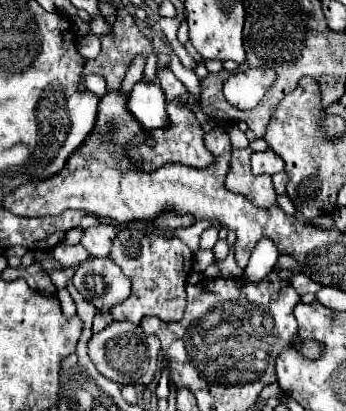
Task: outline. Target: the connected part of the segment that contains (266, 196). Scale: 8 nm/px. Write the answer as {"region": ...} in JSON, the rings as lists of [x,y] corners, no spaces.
{"region":[[[234,149],[230,171],[226,175],[226,189],[232,193],[244,195],[256,207],[274,207],[276,191],[270,175],[252,175],[250,171],[250,155],[252,149]]]}

